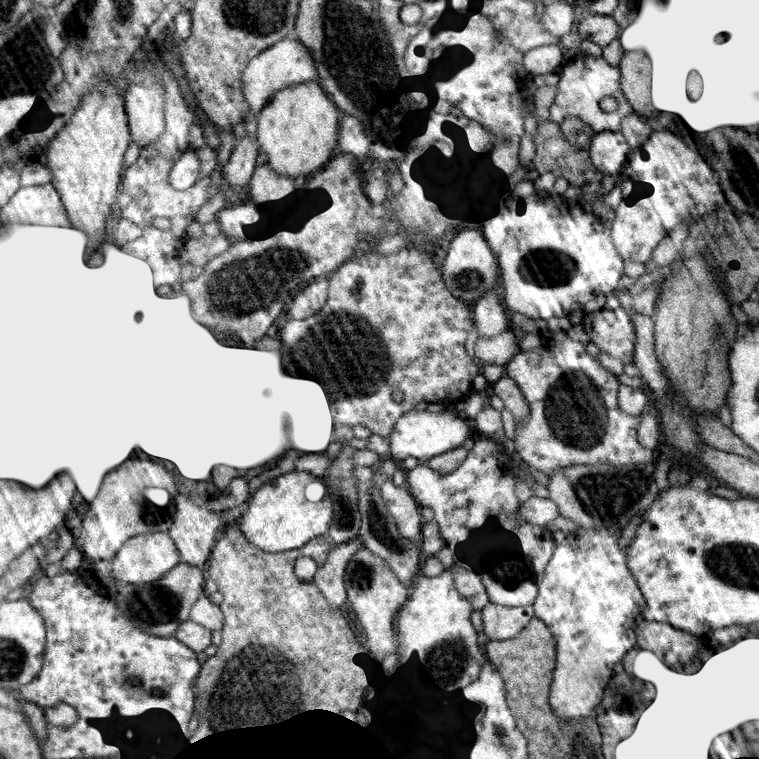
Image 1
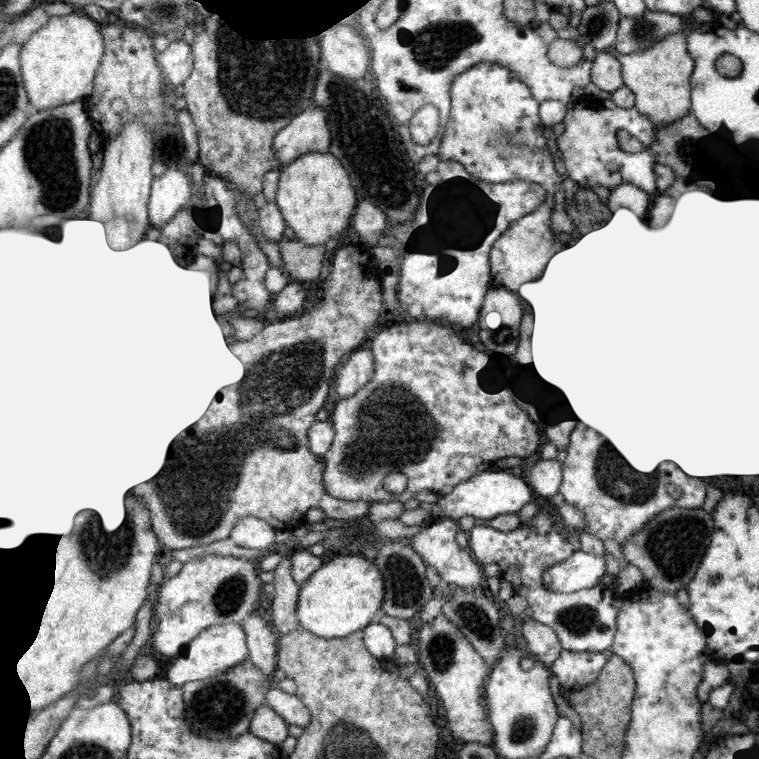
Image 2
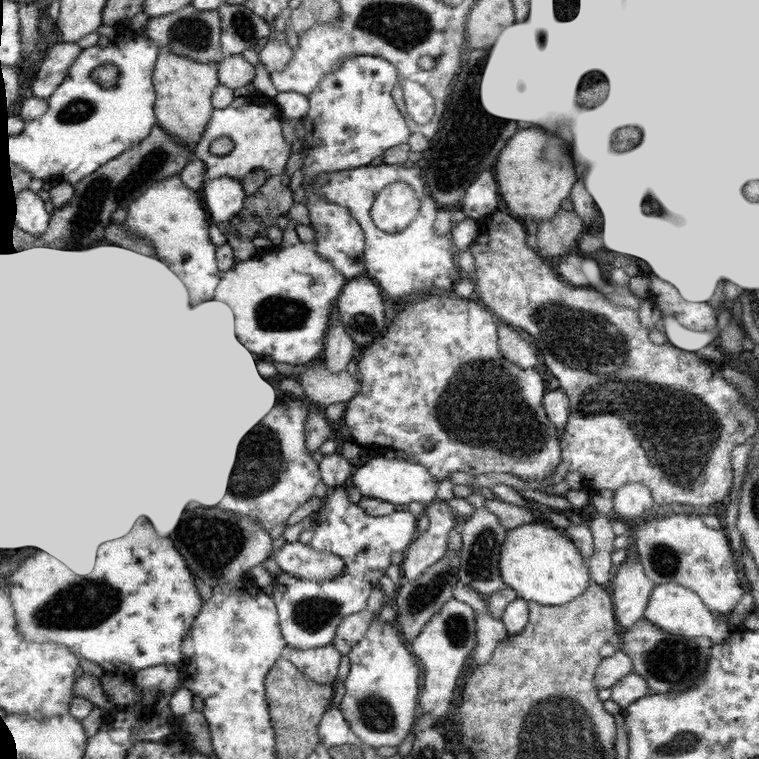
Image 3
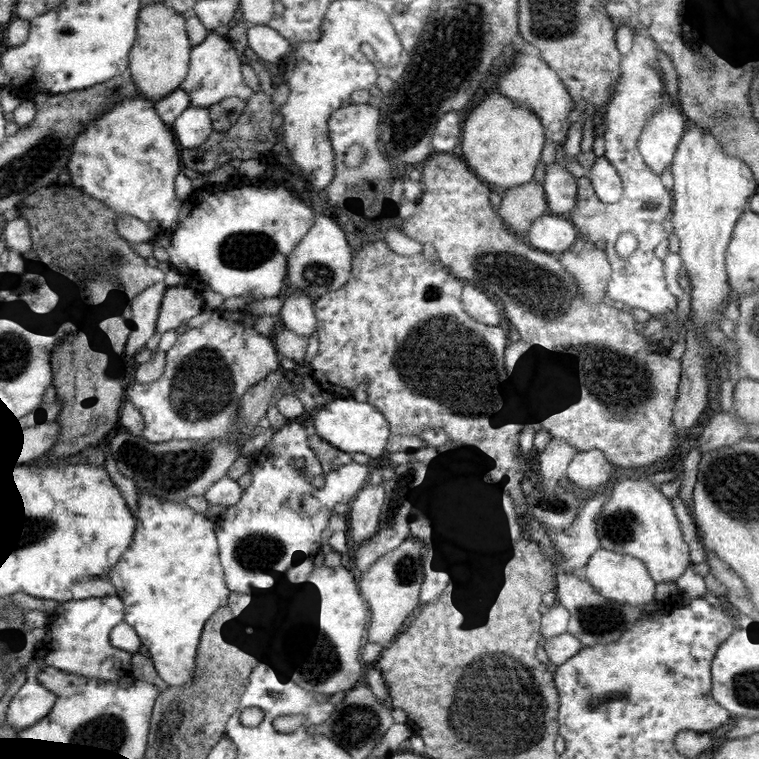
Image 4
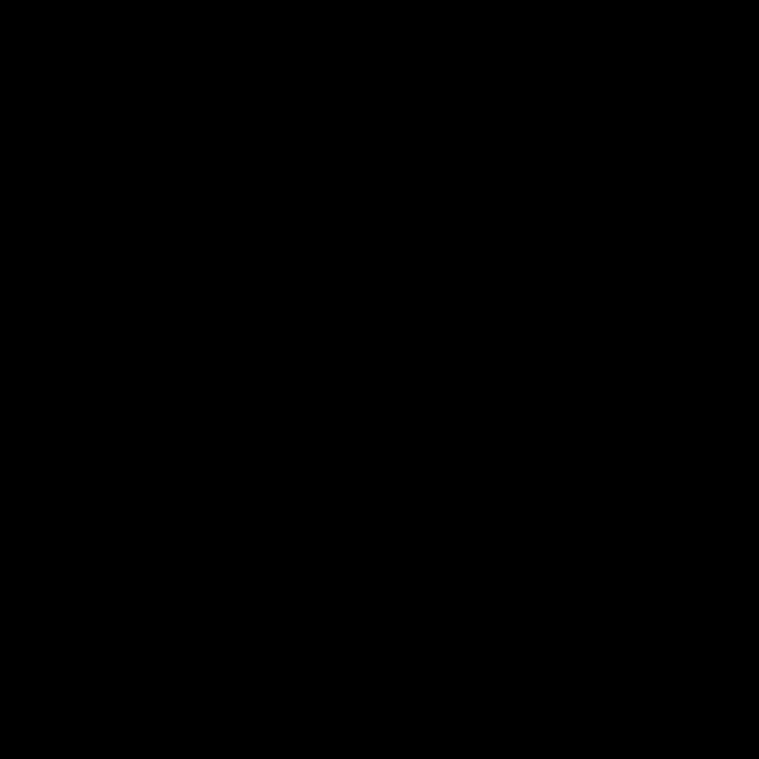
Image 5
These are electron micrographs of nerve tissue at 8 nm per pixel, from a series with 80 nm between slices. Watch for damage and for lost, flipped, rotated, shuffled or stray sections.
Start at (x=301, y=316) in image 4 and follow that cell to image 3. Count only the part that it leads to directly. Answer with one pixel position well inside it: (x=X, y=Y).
(x=339, y=350)

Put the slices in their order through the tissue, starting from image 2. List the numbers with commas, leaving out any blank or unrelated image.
2, 3, 1, 4

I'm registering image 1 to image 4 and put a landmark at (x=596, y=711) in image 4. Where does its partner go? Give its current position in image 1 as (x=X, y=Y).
(x=157, y=695)

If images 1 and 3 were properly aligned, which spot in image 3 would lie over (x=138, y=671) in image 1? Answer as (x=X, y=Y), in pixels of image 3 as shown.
(x=681, y=726)

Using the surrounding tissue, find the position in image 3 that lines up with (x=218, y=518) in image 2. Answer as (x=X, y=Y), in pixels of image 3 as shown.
(x=663, y=477)

